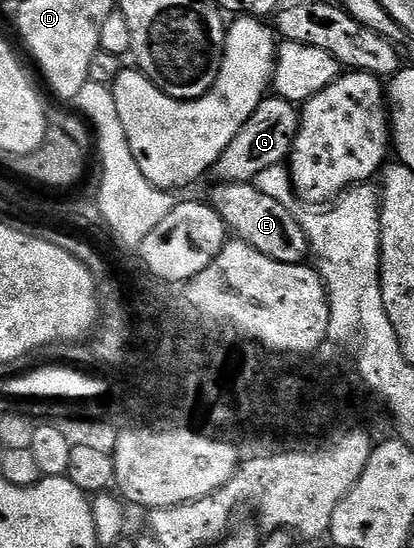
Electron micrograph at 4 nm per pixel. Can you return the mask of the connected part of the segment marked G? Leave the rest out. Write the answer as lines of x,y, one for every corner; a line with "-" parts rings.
267,97
254,110
252,117
244,121
240,133
232,137
232,145
220,153
214,162
212,175
218,183
254,183
264,169
281,167
289,160
290,150
296,141
300,111
286,99

